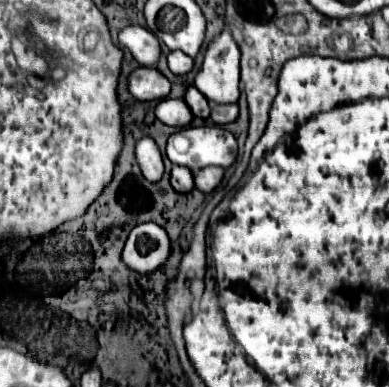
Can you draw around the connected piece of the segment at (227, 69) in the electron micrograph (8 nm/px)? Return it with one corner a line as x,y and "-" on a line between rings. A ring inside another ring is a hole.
228,31
218,35
194,81
210,103
236,103
240,97
240,49

